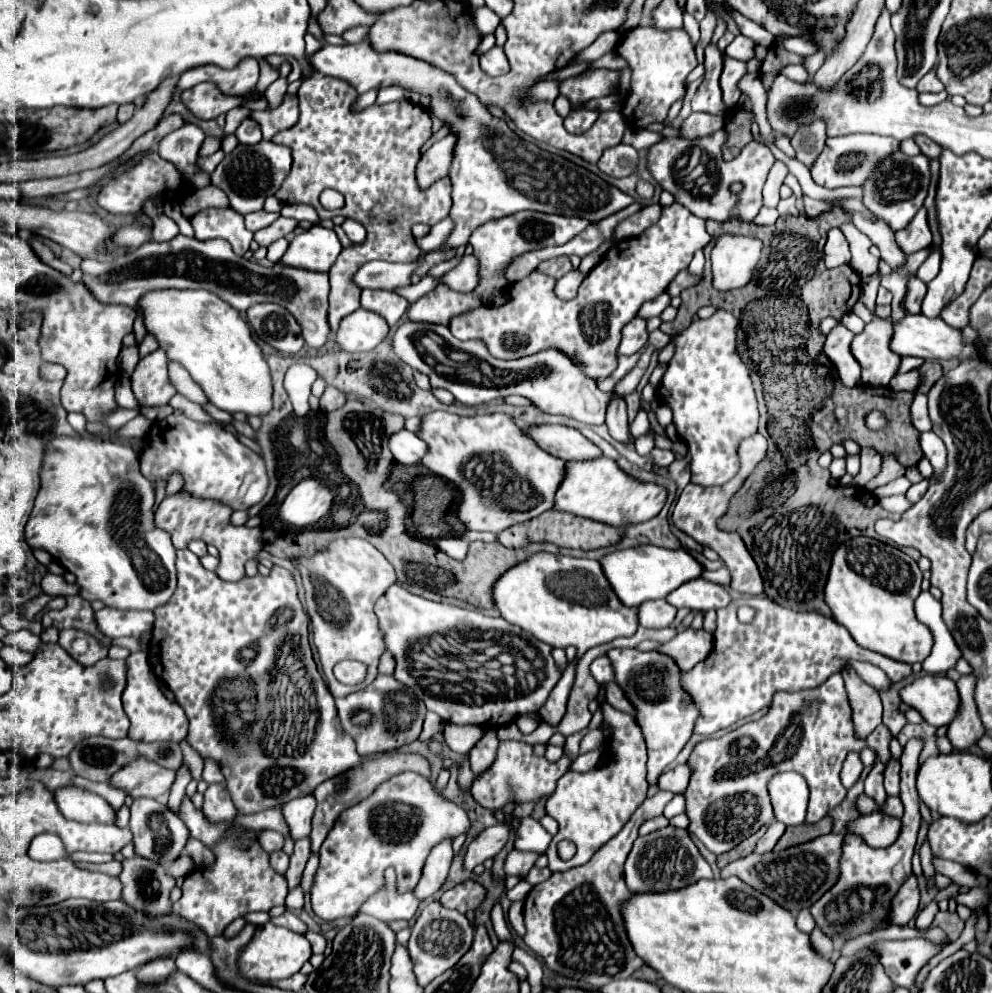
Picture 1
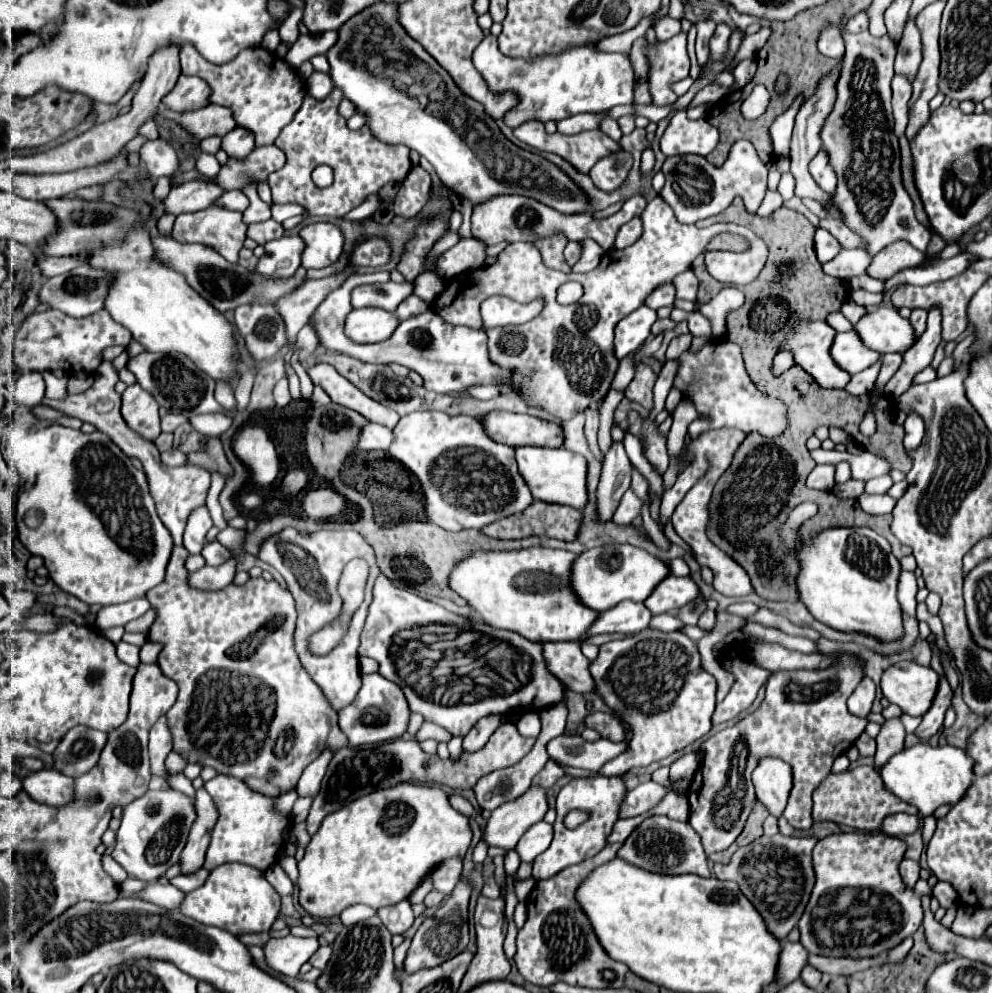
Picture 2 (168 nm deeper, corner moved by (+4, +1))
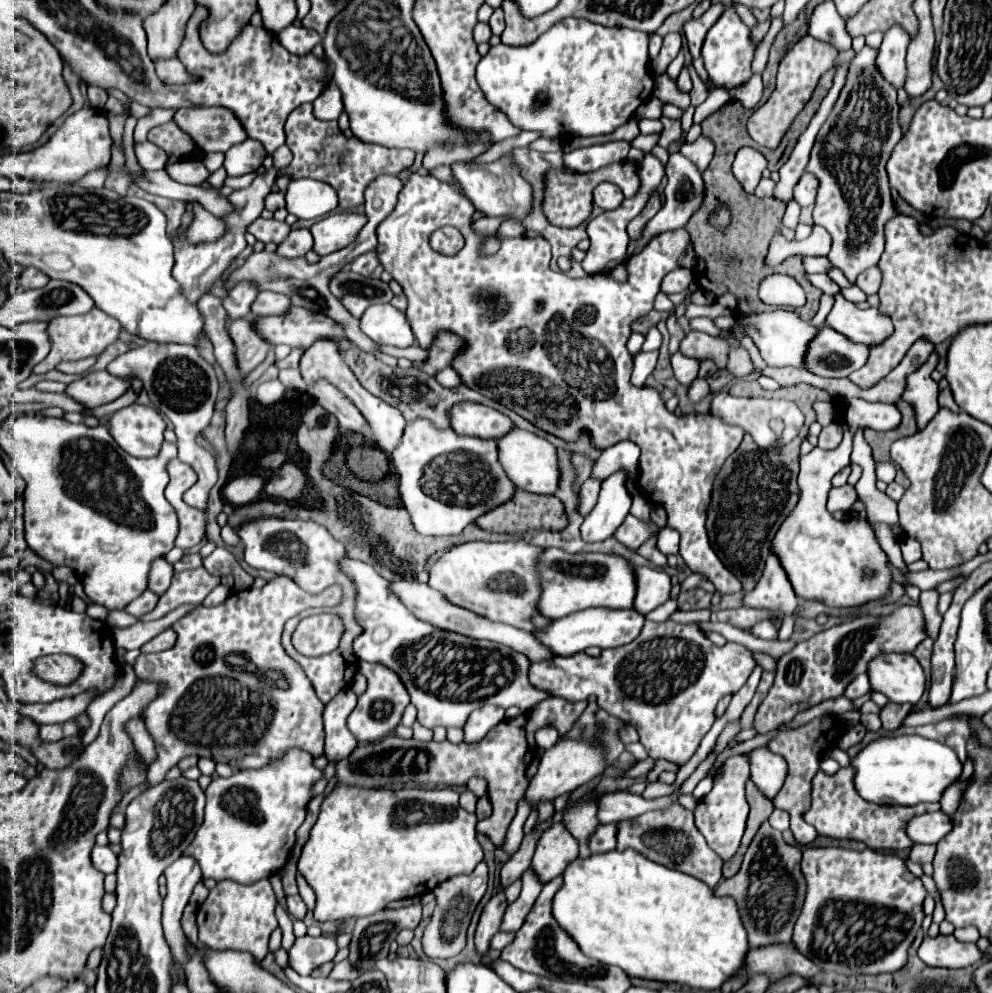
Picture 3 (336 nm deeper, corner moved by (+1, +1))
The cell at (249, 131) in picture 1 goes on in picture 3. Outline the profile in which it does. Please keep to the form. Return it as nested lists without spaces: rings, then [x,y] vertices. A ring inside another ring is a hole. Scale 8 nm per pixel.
[[[246,139],[238,145],[232,145],[226,151],[224,169],[228,171],[228,175],[246,175],[256,171],[262,165],[264,157],[266,157],[266,151],[262,149],[262,145],[254,139]]]

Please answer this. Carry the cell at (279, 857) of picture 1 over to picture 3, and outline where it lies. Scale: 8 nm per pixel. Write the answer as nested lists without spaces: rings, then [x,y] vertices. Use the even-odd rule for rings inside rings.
[[[286,897],[286,905],[288,905],[290,915],[294,915],[298,919],[304,919],[304,915],[306,915],[306,903],[302,901],[302,897]]]

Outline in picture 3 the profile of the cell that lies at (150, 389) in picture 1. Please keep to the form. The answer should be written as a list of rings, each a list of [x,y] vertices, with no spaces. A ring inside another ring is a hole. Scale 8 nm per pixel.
[[[134,403],[134,405],[126,407],[126,409],[118,409],[110,417],[112,437],[132,457],[156,457],[158,451],[160,451],[160,445],[164,441],[164,429],[166,429],[166,423],[164,423],[162,415],[156,409],[146,409],[146,407],[138,405],[138,403]]]

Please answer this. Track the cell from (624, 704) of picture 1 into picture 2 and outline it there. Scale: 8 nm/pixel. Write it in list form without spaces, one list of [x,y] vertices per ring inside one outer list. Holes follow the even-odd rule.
[[[543,641],[541,649],[547,671],[555,675],[567,689],[593,693],[589,659],[581,653],[579,641]]]

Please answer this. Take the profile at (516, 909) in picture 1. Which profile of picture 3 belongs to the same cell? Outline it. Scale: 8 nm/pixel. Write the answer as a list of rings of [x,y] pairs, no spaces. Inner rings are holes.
[[[480,777],[470,779],[470,781],[468,781],[468,789],[470,789],[478,799],[488,795],[488,783],[486,783],[486,779],[480,779]]]

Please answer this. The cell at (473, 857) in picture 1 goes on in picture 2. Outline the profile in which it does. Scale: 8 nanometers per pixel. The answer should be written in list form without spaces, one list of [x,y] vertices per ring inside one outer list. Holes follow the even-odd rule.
[[[531,785],[523,795],[513,801],[499,805],[489,821],[485,831],[485,841],[495,847],[513,849],[521,835],[547,813],[547,789],[541,785]]]

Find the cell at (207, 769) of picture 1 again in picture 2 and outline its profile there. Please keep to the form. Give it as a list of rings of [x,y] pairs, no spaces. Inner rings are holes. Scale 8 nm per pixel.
[[[217,775],[205,783],[207,793],[211,795],[217,807],[217,821],[211,831],[211,843],[205,855],[205,869],[213,871],[223,863],[245,863],[255,869],[265,871],[277,861],[277,853],[283,847],[283,833],[289,827],[291,819],[275,811],[275,797],[267,797],[251,791],[241,779],[229,775]]]

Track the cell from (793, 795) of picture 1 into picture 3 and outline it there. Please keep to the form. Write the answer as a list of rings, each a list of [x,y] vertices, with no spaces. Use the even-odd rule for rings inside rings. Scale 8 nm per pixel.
[[[766,747],[754,749],[750,753],[750,769],[752,769],[754,785],[762,791],[764,797],[774,799],[786,781],[784,757],[768,751]]]

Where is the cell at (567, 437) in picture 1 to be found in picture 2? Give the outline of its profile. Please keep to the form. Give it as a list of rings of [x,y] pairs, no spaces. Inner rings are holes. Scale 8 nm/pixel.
[[[489,411],[481,415],[479,421],[491,439],[511,447],[513,445],[547,445],[547,447],[563,445],[561,427],[531,415]]]

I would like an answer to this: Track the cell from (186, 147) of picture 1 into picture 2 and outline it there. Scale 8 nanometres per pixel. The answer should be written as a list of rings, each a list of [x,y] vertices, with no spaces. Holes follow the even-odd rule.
[[[167,139],[147,141],[139,153],[141,153],[141,161],[145,163],[145,169],[151,173],[153,179],[159,179],[163,175],[173,175],[175,169],[179,167],[177,151]]]

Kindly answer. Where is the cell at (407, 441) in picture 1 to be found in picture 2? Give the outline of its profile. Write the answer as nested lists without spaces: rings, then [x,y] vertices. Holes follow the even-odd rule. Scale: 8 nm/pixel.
[[[367,423],[365,427],[361,427],[359,439],[357,439],[359,449],[387,451],[389,445],[391,445],[391,429],[383,427],[383,425],[377,425],[377,423]]]

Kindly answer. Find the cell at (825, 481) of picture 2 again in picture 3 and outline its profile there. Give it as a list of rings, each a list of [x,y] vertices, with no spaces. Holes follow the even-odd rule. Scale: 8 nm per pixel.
[[[850,399],[840,415],[844,427],[842,443],[832,449],[814,449],[800,457],[800,501],[790,517],[778,529],[772,549],[780,557],[780,563],[798,597],[806,601],[820,601],[826,607],[846,609],[862,607],[870,601],[880,601],[890,595],[894,583],[888,567],[890,559],[878,543],[878,537],[868,519],[854,519],[848,523],[836,521],[826,511],[826,497],[832,488],[832,477],[846,465],[850,465],[852,437],[858,427],[880,427],[882,431],[896,429],[902,415],[894,403],[868,403],[864,399]],[[870,571],[870,573],[866,573]]]

